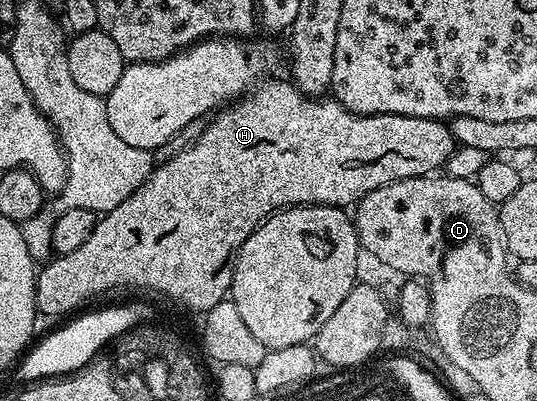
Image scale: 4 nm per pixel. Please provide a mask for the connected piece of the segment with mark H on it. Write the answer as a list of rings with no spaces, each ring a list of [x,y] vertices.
[[[270,78],[267,82],[259,81],[249,92],[241,95],[237,100],[223,105],[207,121],[203,134],[195,142],[186,146],[171,159],[159,161],[145,184],[136,188],[136,192],[126,194],[123,197],[123,202],[121,200],[115,201],[107,209],[111,210],[106,215],[103,213],[99,217],[96,228],[92,228],[92,236],[88,236],[88,240],[84,240],[84,244],[80,244],[80,248],[76,248],[76,252],[51,257],[43,265],[47,266],[43,270],[41,267],[36,274],[34,295],[36,296],[39,315],[45,316],[47,314],[50,318],[58,318],[61,314],[73,315],[85,307],[82,305],[93,294],[106,294],[109,290],[120,289],[121,286],[135,286],[138,290],[155,290],[156,293],[163,294],[164,297],[171,298],[172,301],[179,302],[180,305],[187,306],[190,310],[199,310],[199,312],[211,310],[229,295],[232,276],[234,275],[232,259],[244,244],[244,240],[248,240],[248,236],[252,236],[252,232],[265,218],[277,214],[279,210],[288,206],[353,207],[364,196],[368,196],[368,192],[372,192],[384,184],[392,184],[405,178],[430,176],[441,171],[456,148],[452,132],[445,121],[436,118],[400,116],[399,114],[354,114],[342,107],[339,102],[315,100],[306,94],[301,94],[294,87],[293,81],[283,78]]]

